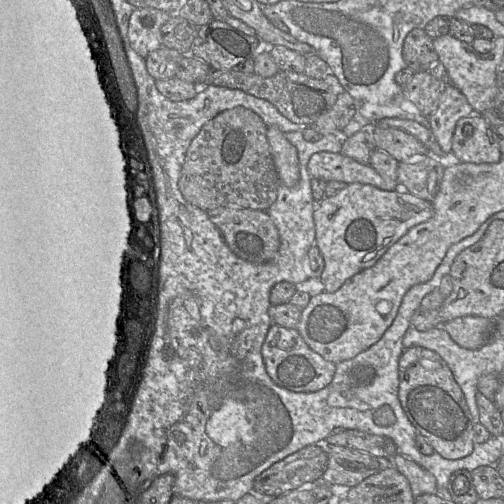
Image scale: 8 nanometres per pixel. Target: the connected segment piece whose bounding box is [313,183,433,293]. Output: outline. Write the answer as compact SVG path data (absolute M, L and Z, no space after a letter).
M353 183L336 195L325 197L313 212L315 245L324 260L319 277L324 291L334 293L347 279L373 266L408 230L432 215L431 202L401 188L385 191L368 184Z

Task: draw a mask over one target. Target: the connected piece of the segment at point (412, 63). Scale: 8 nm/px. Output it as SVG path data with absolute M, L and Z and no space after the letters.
M413 29L407 34L402 47L402 57L406 67L414 74L430 71L438 62L433 39L424 29Z

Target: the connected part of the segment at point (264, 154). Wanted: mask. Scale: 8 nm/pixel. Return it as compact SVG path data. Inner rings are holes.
M237 106L208 121L192 140L182 166L179 190L191 205L209 211L219 207L240 207L266 211L275 202L280 184L267 140L268 126L251 109Z

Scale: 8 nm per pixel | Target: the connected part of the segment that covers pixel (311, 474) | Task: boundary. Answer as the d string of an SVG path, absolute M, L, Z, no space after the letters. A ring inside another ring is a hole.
M323 444L306 446L256 477L253 493L279 497L289 491L321 482L327 464L328 456Z

